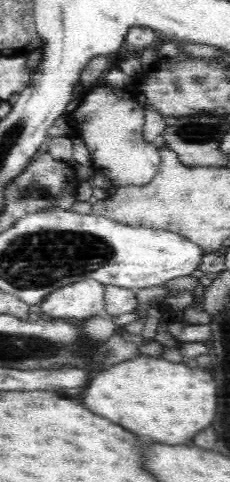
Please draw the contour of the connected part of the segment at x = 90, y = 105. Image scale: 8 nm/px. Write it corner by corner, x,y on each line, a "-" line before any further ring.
94,86
69,108
66,117
90,152
94,169
107,177
112,186
144,186
152,181
161,162
159,148
142,139
145,109
137,106
134,96
126,96
122,87

